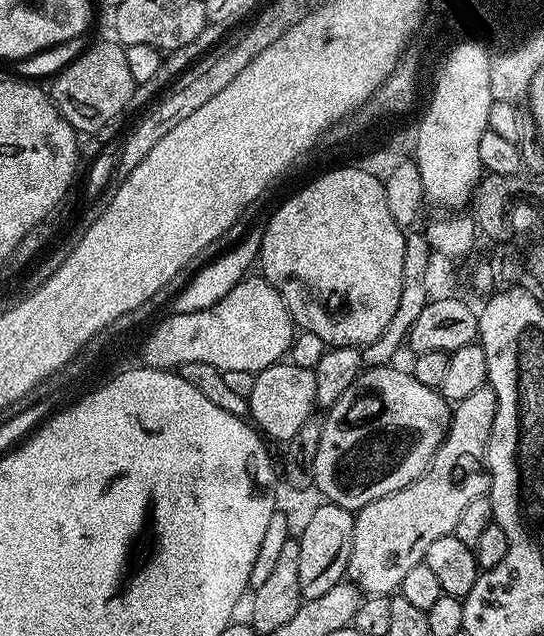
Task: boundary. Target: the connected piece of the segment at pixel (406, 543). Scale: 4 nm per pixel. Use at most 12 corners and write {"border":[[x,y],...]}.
{"border":[[489,383],[457,401],[420,478],[357,509],[346,576],[401,589],[489,493]]}

